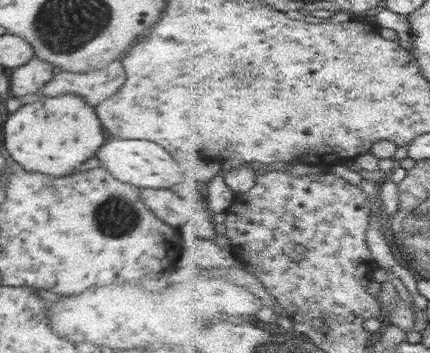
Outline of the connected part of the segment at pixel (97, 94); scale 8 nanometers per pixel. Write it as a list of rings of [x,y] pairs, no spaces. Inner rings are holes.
[[[122,59],[111,61],[106,69],[88,70],[84,73],[61,71],[54,74],[38,91],[48,97],[56,97],[67,93],[82,95],[90,105],[100,103],[110,97],[124,83]]]

